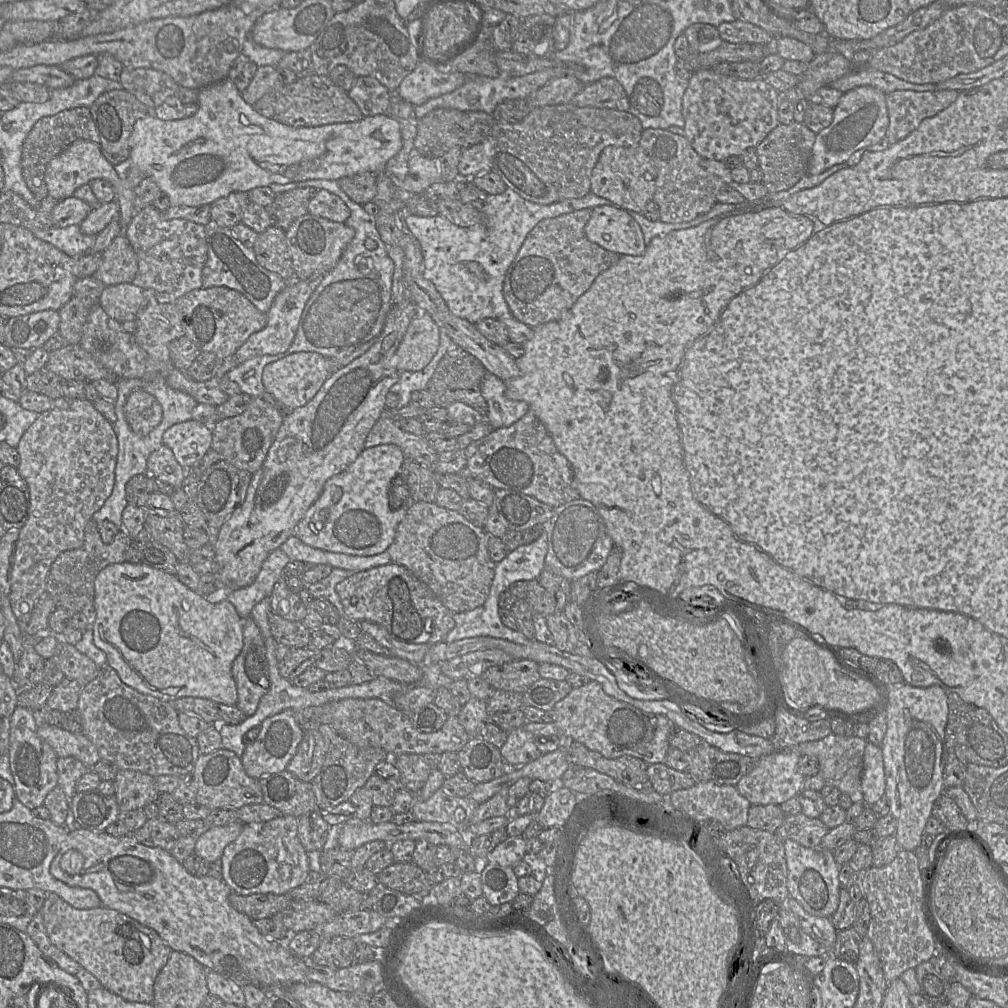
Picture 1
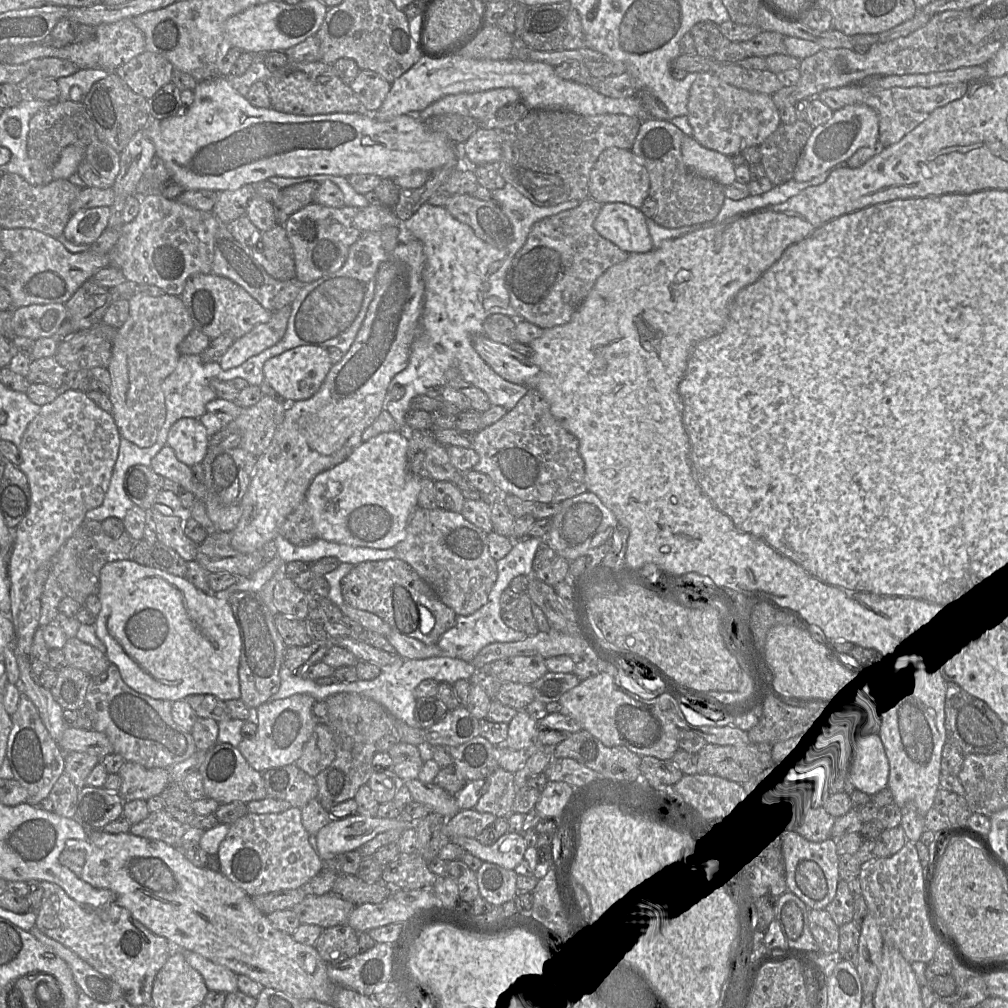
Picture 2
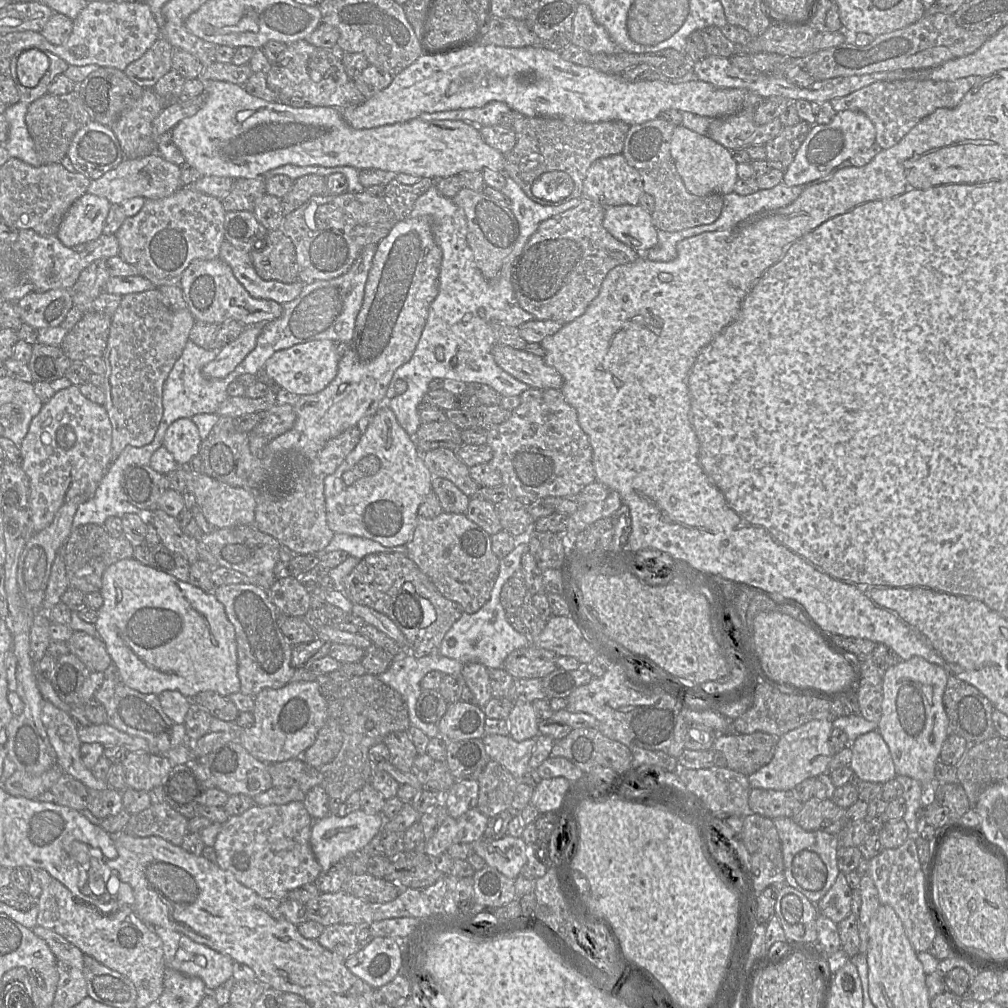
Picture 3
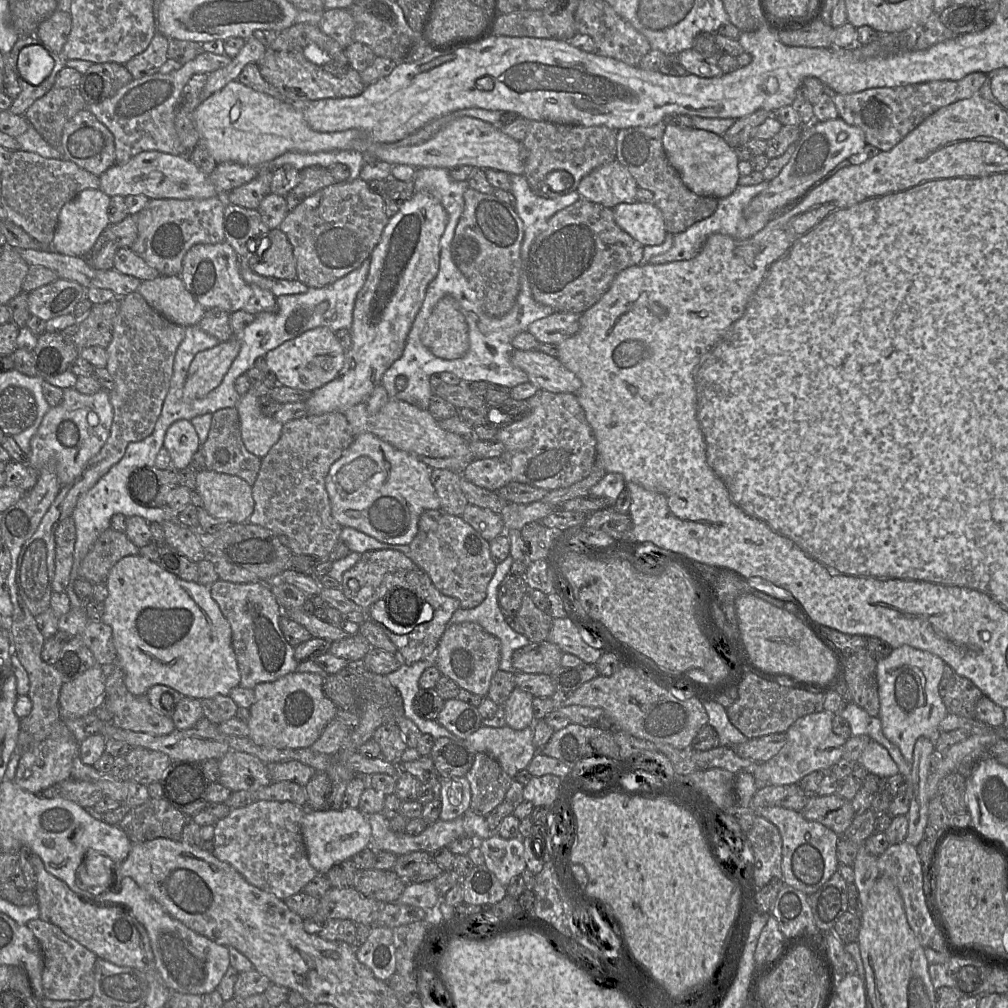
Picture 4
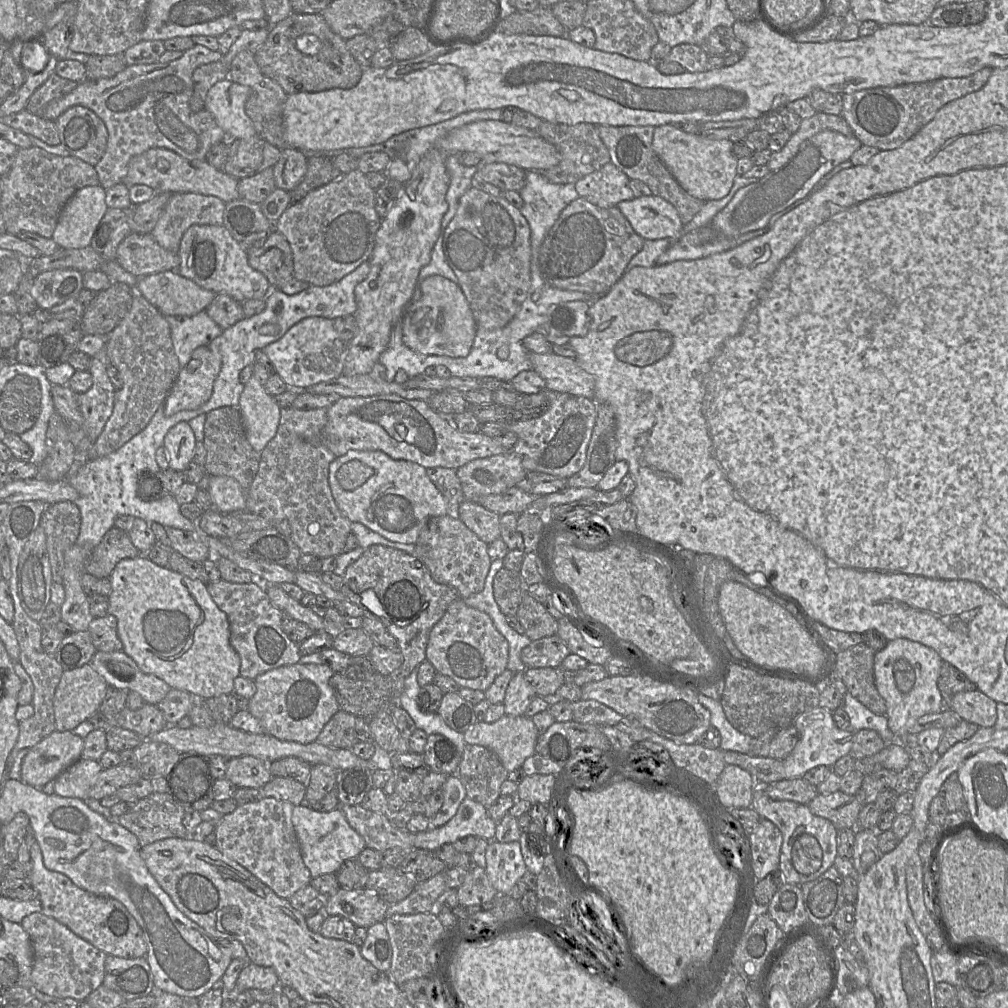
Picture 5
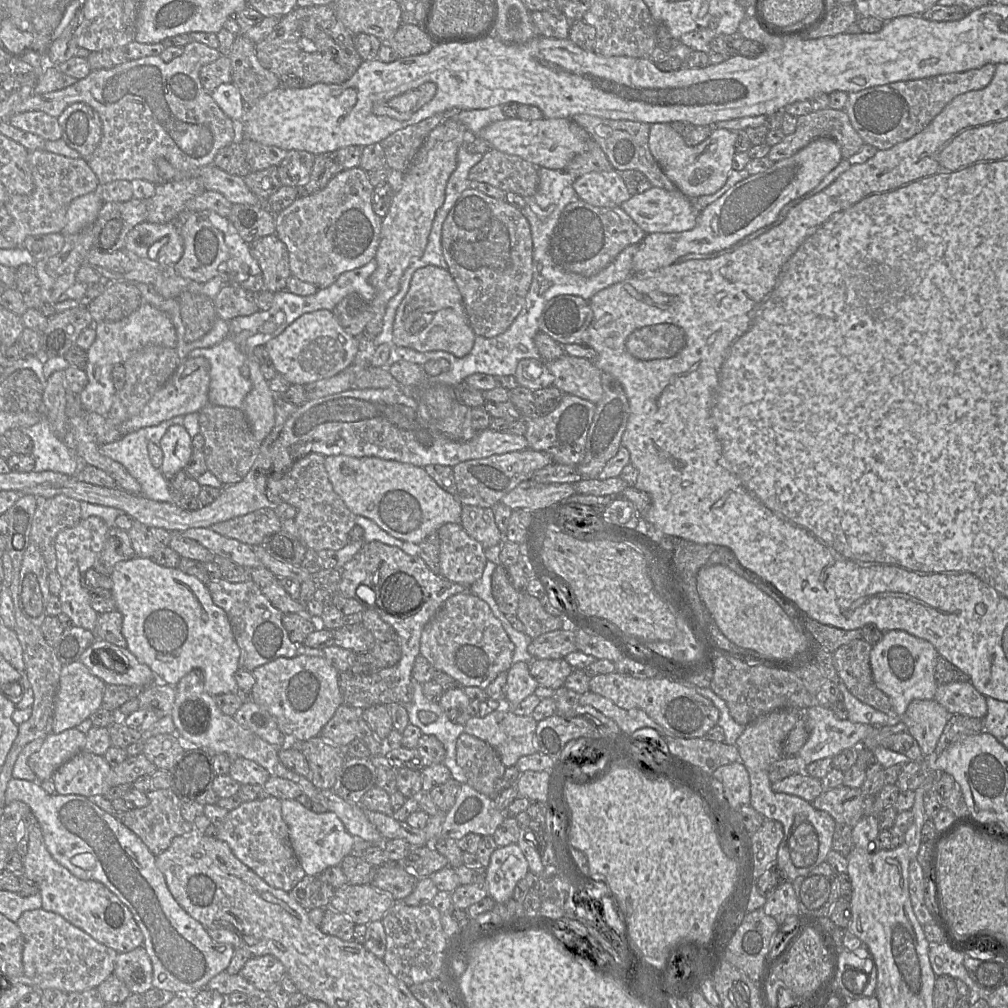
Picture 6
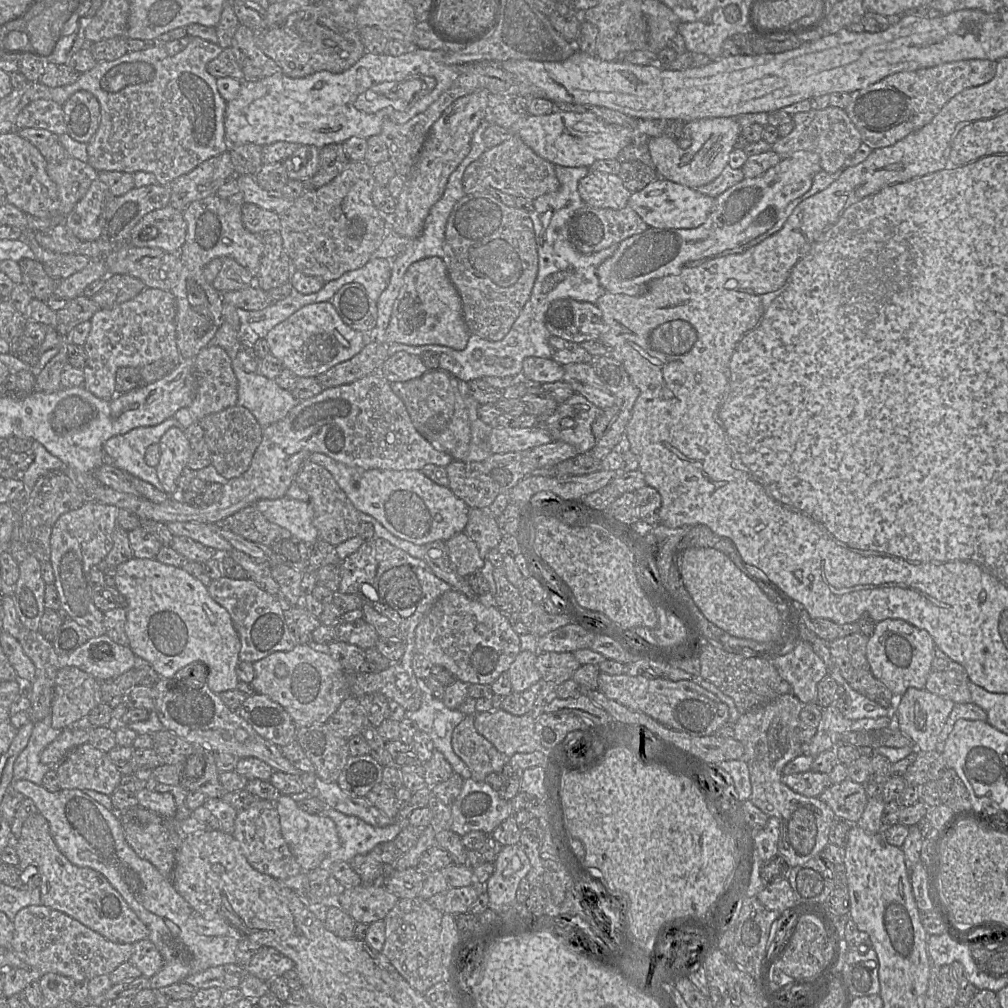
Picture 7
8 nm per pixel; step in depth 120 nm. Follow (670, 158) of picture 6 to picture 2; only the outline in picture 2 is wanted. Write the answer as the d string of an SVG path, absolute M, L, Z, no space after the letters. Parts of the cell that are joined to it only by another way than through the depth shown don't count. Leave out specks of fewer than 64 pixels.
M685 135L681 154L684 164L691 171L712 179L723 186L736 181L735 166L727 155L703 147L693 137Z

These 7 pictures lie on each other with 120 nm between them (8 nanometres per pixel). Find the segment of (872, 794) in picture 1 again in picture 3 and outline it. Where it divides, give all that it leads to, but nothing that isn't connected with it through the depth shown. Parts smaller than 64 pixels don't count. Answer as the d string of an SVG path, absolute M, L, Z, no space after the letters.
M877 730L865 733L851 742L850 768L861 781L885 784L896 778L890 750Z

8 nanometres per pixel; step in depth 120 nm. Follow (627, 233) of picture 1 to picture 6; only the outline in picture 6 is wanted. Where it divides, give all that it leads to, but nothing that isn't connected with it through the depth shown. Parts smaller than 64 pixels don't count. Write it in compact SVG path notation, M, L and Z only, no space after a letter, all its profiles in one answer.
M651 187L643 193L632 195L621 207L646 234L684 232L692 229L698 218L693 201L678 190L670 192Z

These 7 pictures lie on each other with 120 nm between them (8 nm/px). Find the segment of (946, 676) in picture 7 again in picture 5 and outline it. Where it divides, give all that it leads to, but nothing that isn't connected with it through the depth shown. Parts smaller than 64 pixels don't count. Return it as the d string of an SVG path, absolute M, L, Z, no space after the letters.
M979 690L957 693L947 708L979 727L994 727L997 720L997 702Z

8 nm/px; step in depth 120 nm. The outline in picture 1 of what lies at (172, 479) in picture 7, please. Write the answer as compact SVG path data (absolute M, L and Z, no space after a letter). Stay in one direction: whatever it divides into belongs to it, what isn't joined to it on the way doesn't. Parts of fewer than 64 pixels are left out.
M190 419L168 428L163 435L163 444L172 450L183 468L191 468L211 449L212 430L205 423Z

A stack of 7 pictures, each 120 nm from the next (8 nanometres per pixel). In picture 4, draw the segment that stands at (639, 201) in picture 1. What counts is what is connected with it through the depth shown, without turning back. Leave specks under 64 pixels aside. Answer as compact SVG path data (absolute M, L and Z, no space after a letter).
M617 160L602 165L579 183L577 191L581 198L614 208L620 203L637 202L637 185L629 171Z

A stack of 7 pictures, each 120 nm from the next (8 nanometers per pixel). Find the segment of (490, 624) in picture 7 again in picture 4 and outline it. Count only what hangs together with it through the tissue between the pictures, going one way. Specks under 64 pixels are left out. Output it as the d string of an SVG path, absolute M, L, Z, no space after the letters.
M463 622L448 625L434 654L434 665L460 688L487 697L491 680L499 670L500 655L501 642L497 637L477 623Z

